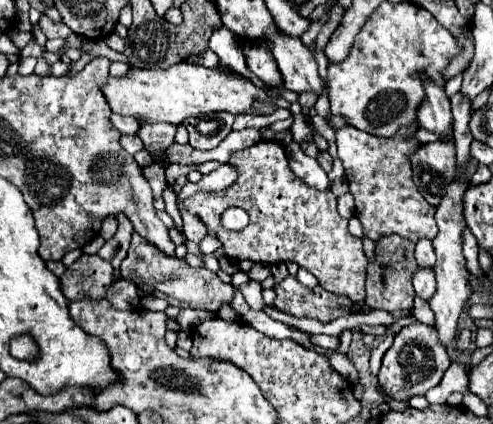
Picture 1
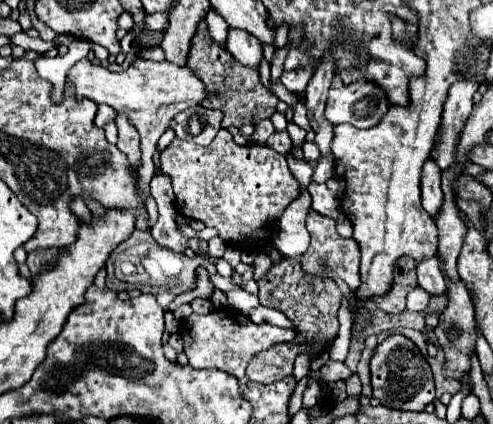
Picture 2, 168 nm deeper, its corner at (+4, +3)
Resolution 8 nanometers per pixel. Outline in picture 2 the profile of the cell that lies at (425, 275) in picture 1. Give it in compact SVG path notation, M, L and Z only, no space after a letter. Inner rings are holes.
M416 287L416 289L410 291L410 295L408 295L408 305L406 305L406 309L408 309L408 311L422 311L422 309L426 309L428 301L430 301L430 295L426 295L426 291L422 291L422 287Z

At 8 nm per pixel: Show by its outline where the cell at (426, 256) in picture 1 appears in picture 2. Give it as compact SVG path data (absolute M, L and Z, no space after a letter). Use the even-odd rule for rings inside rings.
M436 255L432 259L418 261L416 269L418 269L418 285L426 289L430 295L440 295L446 291L446 281L440 273L440 261Z

